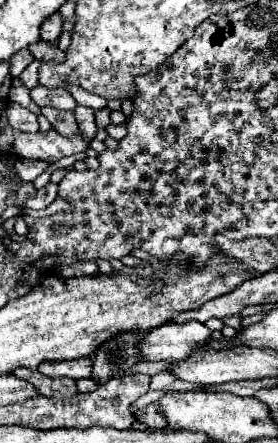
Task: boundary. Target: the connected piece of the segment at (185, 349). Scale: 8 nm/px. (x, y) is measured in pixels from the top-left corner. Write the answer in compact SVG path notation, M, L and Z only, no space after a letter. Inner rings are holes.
M199 321L163 323L145 333L139 347L143 361L183 361L195 347L209 341L209 329Z

